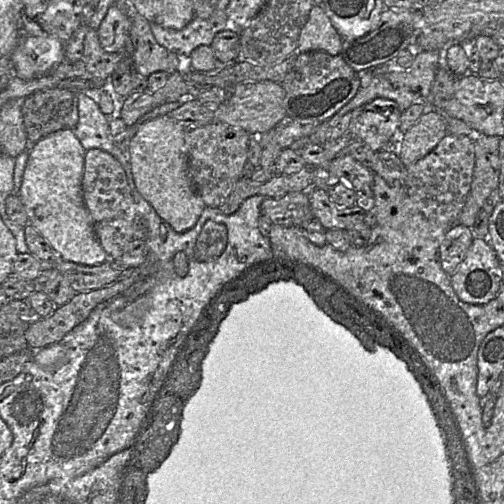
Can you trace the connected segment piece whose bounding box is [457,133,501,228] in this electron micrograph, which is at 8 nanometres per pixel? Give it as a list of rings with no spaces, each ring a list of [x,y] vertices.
[[[475,133],[475,167],[471,187],[457,223],[472,228],[491,192],[498,189],[500,175],[498,136]]]

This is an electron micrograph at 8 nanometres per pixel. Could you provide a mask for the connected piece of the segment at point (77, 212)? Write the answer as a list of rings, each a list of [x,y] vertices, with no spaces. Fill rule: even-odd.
[[[67,127],[30,145],[19,196],[28,215],[29,225],[47,240],[58,257],[94,266],[107,261],[108,256],[95,234],[93,220],[83,200],[85,153],[74,129]]]

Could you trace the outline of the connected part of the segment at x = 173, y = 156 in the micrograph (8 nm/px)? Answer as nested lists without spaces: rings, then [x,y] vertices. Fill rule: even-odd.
[[[164,115],[140,124],[130,141],[130,164],[137,190],[178,233],[192,228],[206,206],[191,179],[185,133],[176,120]]]

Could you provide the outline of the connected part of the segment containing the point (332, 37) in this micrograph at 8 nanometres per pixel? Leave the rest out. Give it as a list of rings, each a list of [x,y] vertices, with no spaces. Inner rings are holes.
[[[314,5],[301,28],[298,53],[324,51],[332,56],[341,54],[343,38],[334,28],[321,5]]]

